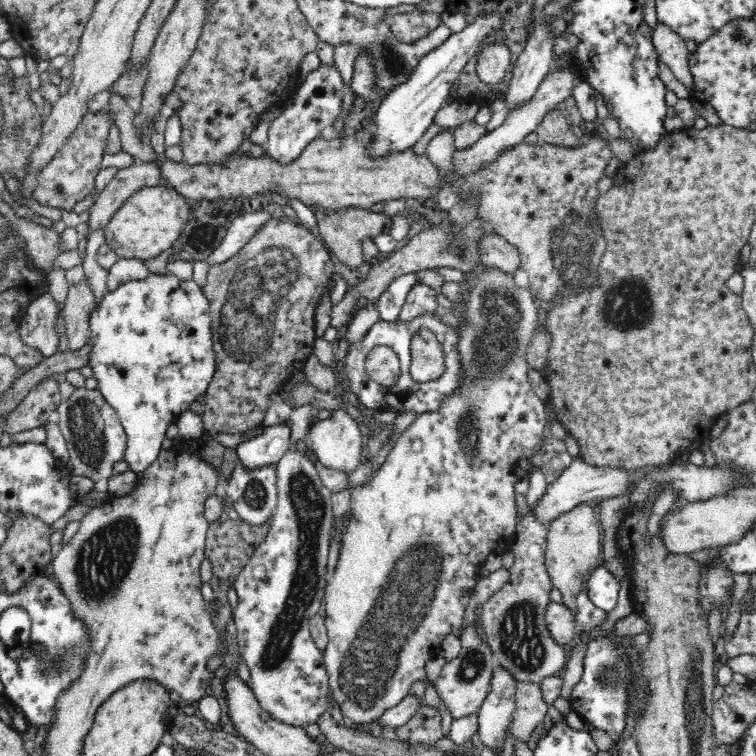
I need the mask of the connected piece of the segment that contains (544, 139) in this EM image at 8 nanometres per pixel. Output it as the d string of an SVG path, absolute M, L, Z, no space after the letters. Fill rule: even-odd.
M556 108L546 114L544 122L535 132L542 143L556 144L562 148L578 148L578 144L582 144L582 139L571 133L565 116Z

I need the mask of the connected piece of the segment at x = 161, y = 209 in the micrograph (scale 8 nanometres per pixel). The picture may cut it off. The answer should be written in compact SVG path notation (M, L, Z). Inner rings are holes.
M160 185L139 189L105 225L107 244L116 251L118 258L138 258L148 262L161 256L166 250L173 249L174 244L179 242L183 229L192 216L192 207L173 187Z

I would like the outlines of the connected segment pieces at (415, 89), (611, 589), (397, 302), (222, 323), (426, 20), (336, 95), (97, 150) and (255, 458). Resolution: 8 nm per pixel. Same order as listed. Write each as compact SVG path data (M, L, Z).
M499 14L476 18L474 24L468 24L462 32L451 35L442 46L426 54L414 68L410 80L406 84L400 84L396 90L382 98L373 120L375 130L372 139L365 146L373 160L382 160L384 156L390 156L394 152L404 152L426 134L427 128L432 126L435 114L446 104L450 88L462 74L467 61L481 49L481 40L500 28L502 21L505 20Z
M604 565L593 569L586 584L586 593L592 604L606 612L614 610L618 600L618 592L620 592L620 585L618 585L618 580L610 570L606 569Z
M416 273L406 274L398 277L386 288L380 299L378 299L378 311L382 321L393 326L399 321L399 313L404 306L408 294L411 292L412 286L418 284L418 276Z
M271 219L266 221L260 230L250 238L240 253L228 263L210 267L205 285L201 288L209 304L213 324L213 351L215 354L215 376L204 396L205 411L203 419L203 432L214 439L218 434L244 434L254 427L262 426L266 412L270 410L270 395L278 392L278 386L287 383L294 375L303 370L304 364L312 355L314 341L317 336L314 330L314 313L319 306L321 298L327 291L331 277L336 271L334 262L330 259L330 251L325 248L324 242L316 240L314 234L303 225L294 225L290 221Z
M416 8L411 13L398 13L389 20L391 32L396 39L410 44L429 36L441 25L440 14L418 12Z
M319 67L307 75L307 79L297 92L293 92L291 106L278 116L270 126L267 141L264 143L267 154L278 162L289 163L300 156L302 149L311 141L319 138L320 132L326 128L333 118L339 116L340 97L343 91L343 82L335 69Z
M110 108L96 112L88 111L53 154L53 158L37 172L37 183L33 186L32 198L42 206L60 208L63 212L72 212L72 208L78 202L86 200L94 191L94 179L102 169L106 139L114 124L116 117Z
M264 427L264 434L241 443L237 448L238 460L249 472L256 468L275 465L290 448L290 433L286 427Z

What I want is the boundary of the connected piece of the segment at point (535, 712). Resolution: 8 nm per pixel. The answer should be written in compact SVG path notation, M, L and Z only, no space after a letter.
M520 681L517 683L515 706L512 733L516 741L528 742L534 729L544 722L550 705L544 700L538 683Z

